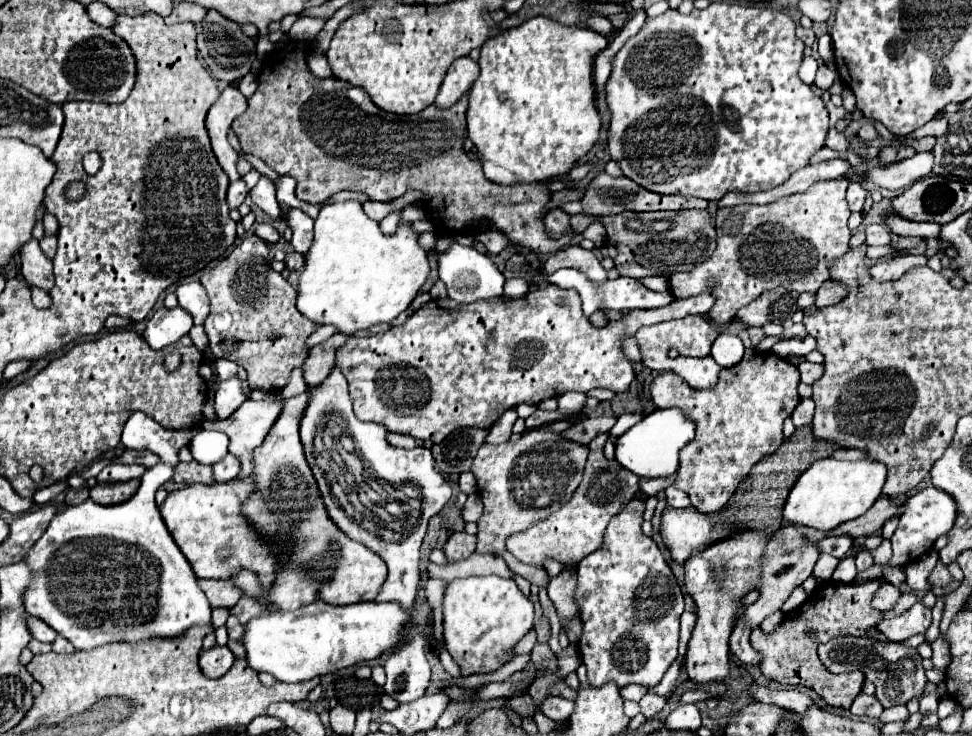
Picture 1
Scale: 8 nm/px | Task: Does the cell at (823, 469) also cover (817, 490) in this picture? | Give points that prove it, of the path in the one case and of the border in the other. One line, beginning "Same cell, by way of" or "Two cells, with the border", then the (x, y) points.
Same cell, by way of (815, 479)

